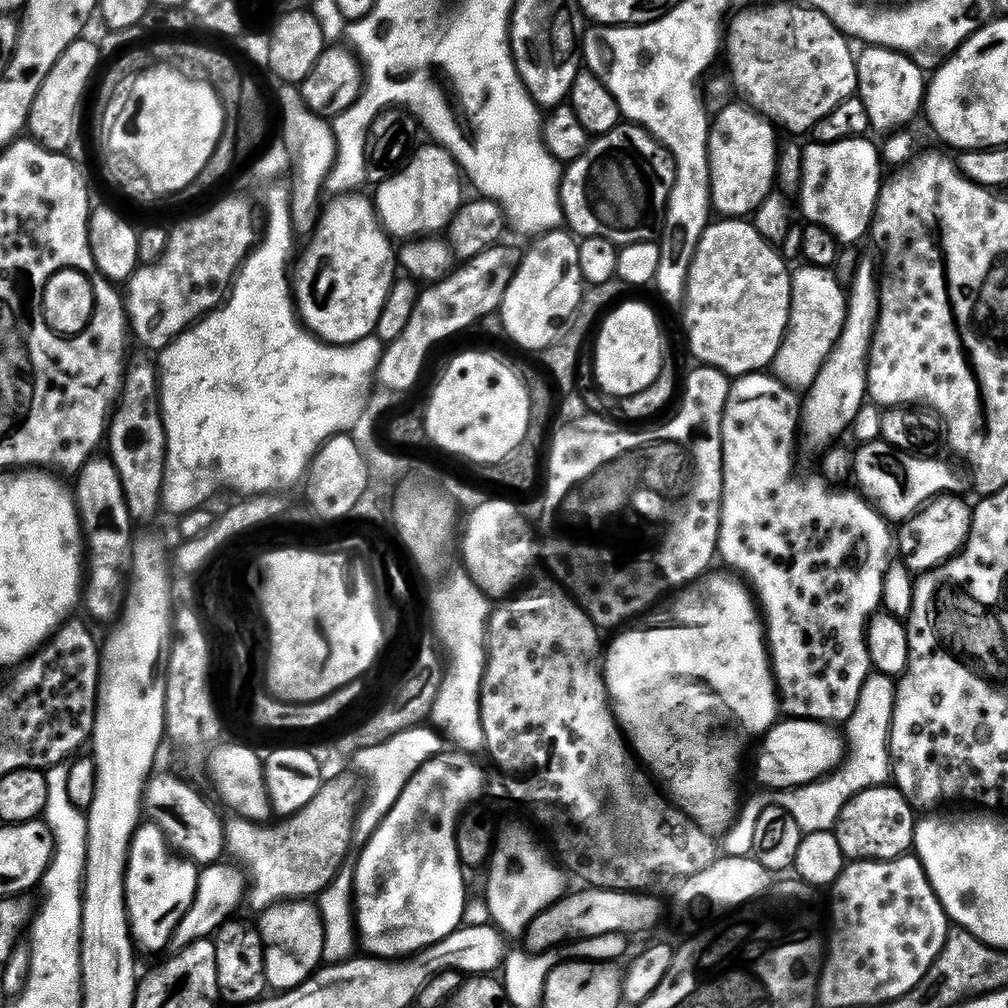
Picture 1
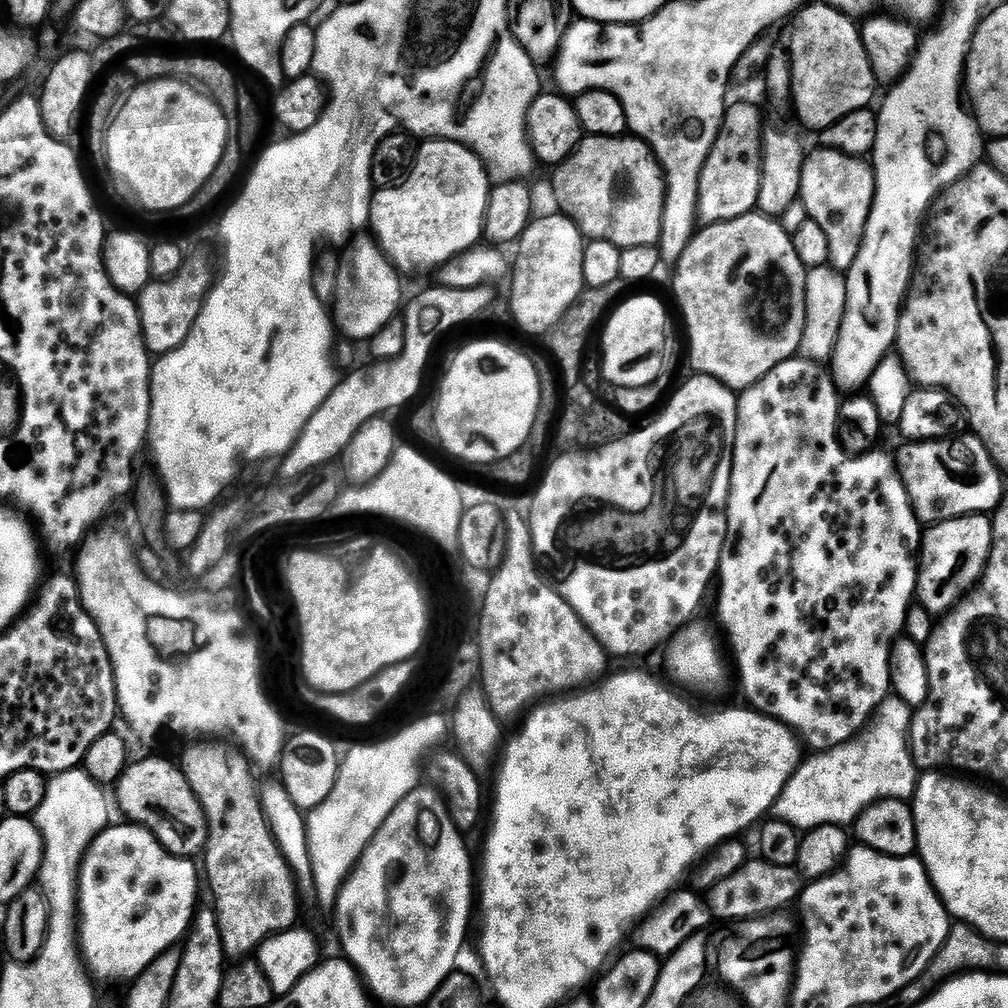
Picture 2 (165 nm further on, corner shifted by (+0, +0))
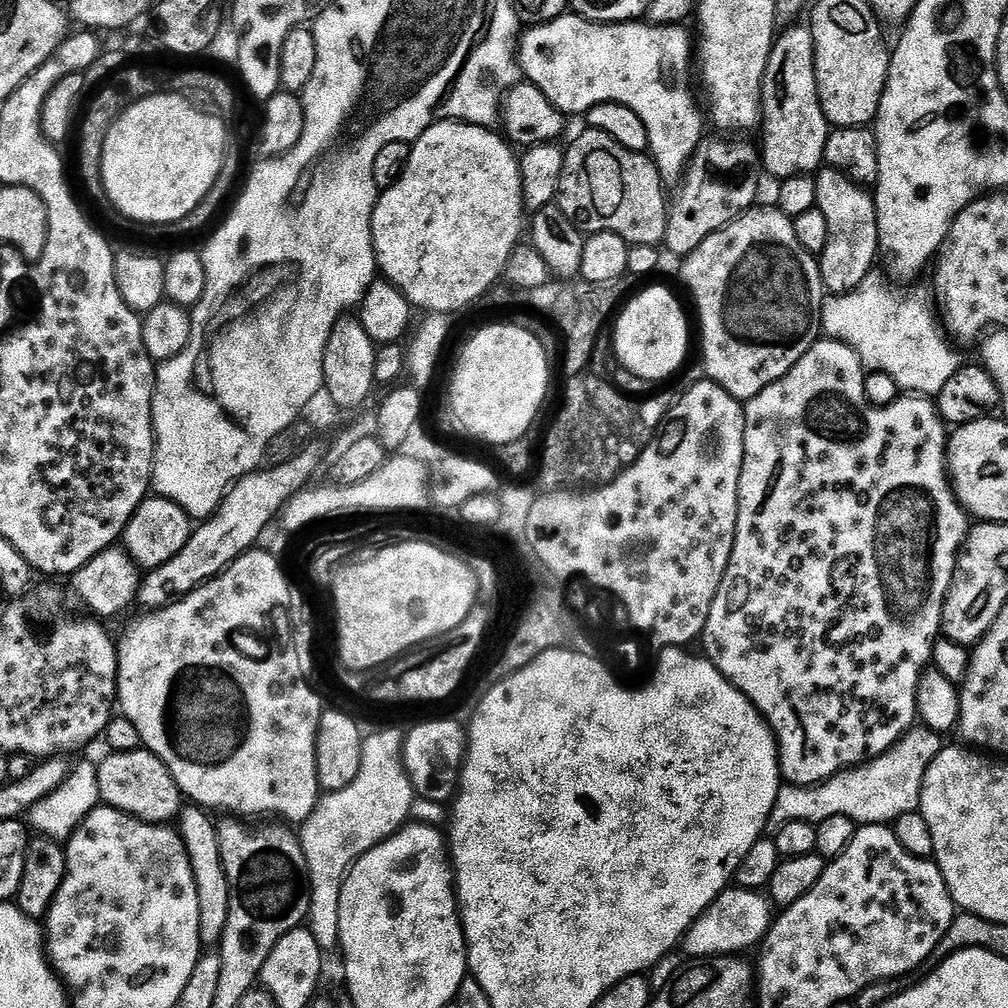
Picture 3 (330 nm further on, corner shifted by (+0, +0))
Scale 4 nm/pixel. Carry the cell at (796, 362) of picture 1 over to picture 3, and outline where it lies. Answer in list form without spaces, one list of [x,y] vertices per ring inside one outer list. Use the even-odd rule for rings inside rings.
[[[861,287],[854,292],[832,294],[822,306],[820,327],[829,340],[837,340],[856,352],[869,373],[885,372],[908,394],[935,397],[956,373],[958,361],[944,342],[941,325],[920,300],[899,304],[880,288]]]

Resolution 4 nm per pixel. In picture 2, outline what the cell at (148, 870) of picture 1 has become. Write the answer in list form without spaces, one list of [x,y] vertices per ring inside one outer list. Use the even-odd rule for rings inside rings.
[[[131,822],[123,823],[118,825],[117,828],[115,826],[105,828],[92,839],[88,853],[84,855],[84,863],[80,865],[78,881],[78,948],[82,953],[82,960],[87,971],[97,981],[99,981],[98,979],[105,980],[108,984],[120,984],[123,980],[126,980],[126,982],[136,981],[160,955],[168,949],[175,949],[185,939],[194,919],[194,913],[198,908],[198,903],[196,904],[196,868],[192,865],[195,863],[191,859],[175,856],[173,852],[167,852],[156,841],[155,834],[148,831],[147,828],[139,827]]]

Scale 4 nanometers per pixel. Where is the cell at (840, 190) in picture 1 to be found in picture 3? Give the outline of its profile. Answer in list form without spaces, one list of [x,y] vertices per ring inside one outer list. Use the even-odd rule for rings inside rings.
[[[825,167],[814,181],[815,207],[822,210],[830,229],[826,250],[818,258],[820,277],[824,279],[824,287],[829,293],[857,291],[867,281],[864,279],[867,278],[876,256],[878,260],[880,252],[878,218],[873,193],[867,187],[856,184],[849,176],[844,176],[829,167]]]

